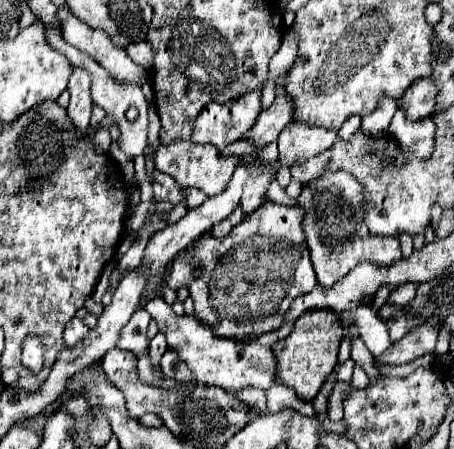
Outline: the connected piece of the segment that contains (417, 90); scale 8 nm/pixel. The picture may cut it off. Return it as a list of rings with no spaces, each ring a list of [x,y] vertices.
[[[431,76],[419,78],[419,82],[413,82],[413,86],[409,86],[409,90],[403,94],[399,106],[405,108],[407,120],[417,122],[431,116],[435,108],[435,96],[437,96],[437,86],[433,78]]]

